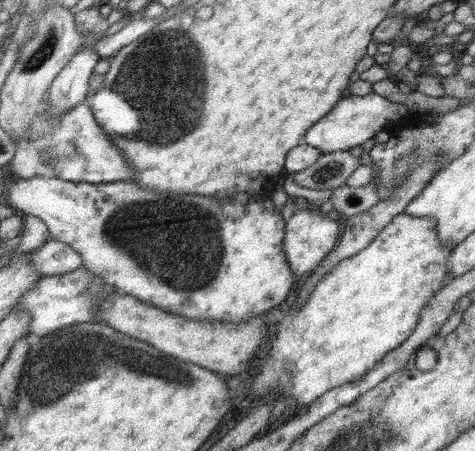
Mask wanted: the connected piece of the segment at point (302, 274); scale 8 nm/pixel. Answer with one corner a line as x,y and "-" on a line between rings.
296,210
293,212
293,216
284,222
283,254
293,272
294,280
297,279
301,282
305,277
309,277
311,272
317,268
317,264
325,258
325,254
335,248
341,227
342,221
329,220
322,214

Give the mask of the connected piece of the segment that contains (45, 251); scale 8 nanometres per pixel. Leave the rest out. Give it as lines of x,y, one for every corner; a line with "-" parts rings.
47,238
29,255
29,266
42,276
56,276
71,272
81,266
81,256
70,246
58,240

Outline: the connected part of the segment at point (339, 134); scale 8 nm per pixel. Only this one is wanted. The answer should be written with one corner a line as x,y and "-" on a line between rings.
371,91
365,96
348,95
340,98
337,104
325,115
311,125
306,131
303,143
315,148
321,154
345,152
359,146
385,128
387,121
399,120
410,114
411,109
403,103
391,102

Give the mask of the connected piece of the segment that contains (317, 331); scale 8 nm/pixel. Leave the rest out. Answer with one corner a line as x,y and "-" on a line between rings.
403,212
394,216
369,245
331,267
314,285
305,305
297,311
289,311
277,322
275,338
267,351
264,350
265,358
259,362
259,369
247,372
247,388
251,394
261,397
273,388
273,394
281,396
285,392
285,396
302,406
309,406
330,388
361,378
413,332
419,311
447,282
445,263
452,250
453,247
443,246
437,238
433,218
419,218

